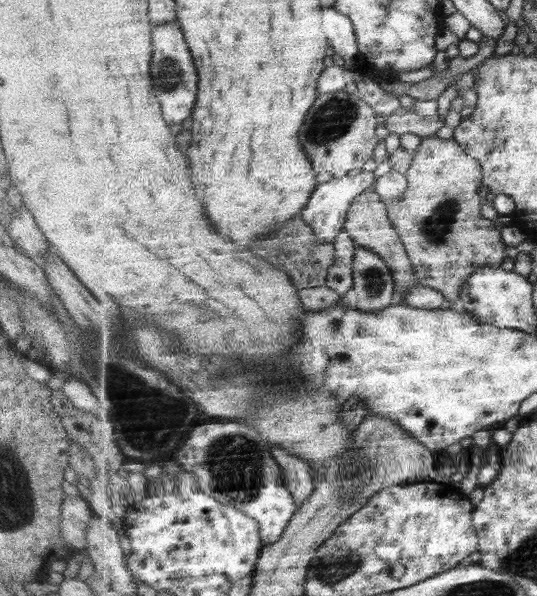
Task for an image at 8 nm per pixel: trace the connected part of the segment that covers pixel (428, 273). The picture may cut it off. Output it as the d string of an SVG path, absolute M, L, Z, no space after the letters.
M431 136L423 138L406 177L409 183L407 192L398 203L388 207L390 221L405 244L418 283L443 293L450 303L459 301L462 288L470 281L475 271L483 267L497 269L507 259L505 253L509 245L502 238L502 231L495 229L493 221L482 215L485 200L479 195L479 189L484 186L481 165L477 159L470 157L457 141Z

